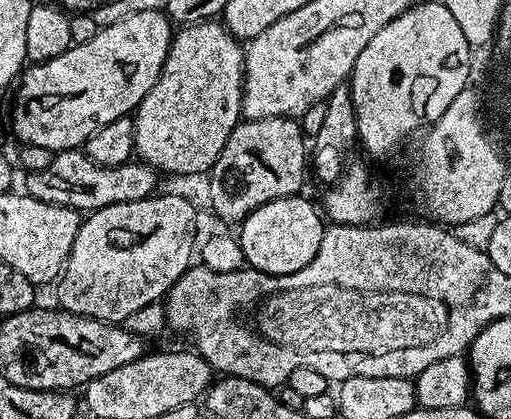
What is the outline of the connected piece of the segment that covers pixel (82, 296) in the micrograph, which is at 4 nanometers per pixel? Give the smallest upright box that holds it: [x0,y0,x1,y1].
[56,194,198,322]

